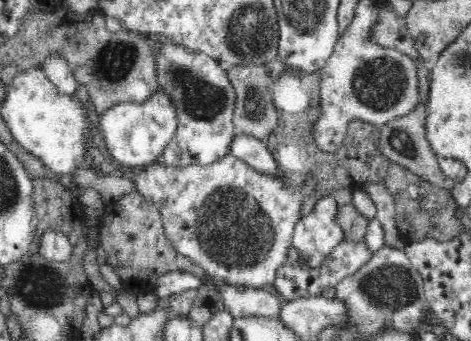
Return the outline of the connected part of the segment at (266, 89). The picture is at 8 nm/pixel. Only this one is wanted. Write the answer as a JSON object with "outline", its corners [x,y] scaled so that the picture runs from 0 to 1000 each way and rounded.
{"outline":[[[592,173],[558,194],[482,196],[482,220],[503,276],[493,340],[501,393],[518,393],[563,413],[575,390],[584,387],[584,375],[592,370],[594,323],[584,314],[575,290],[577,246],[584,240],[582,229],[592,229],[592,217],[605,205],[605,196],[607,188]]]}

